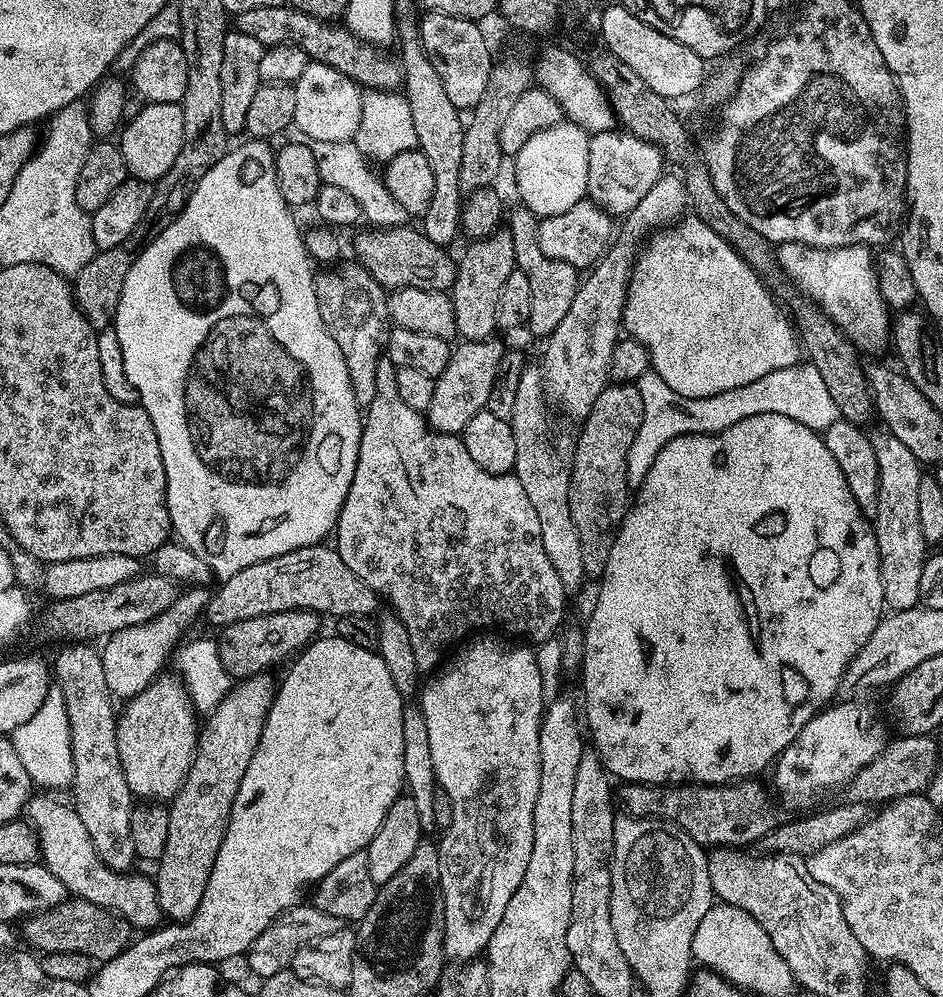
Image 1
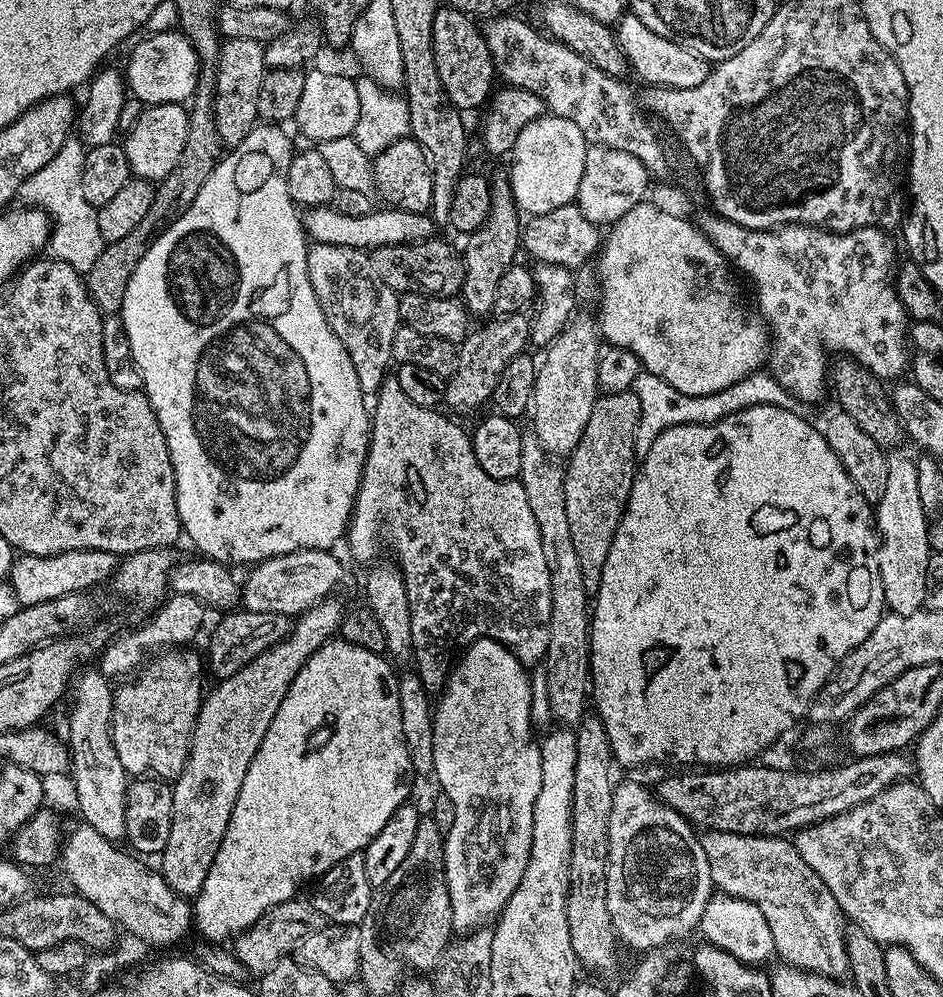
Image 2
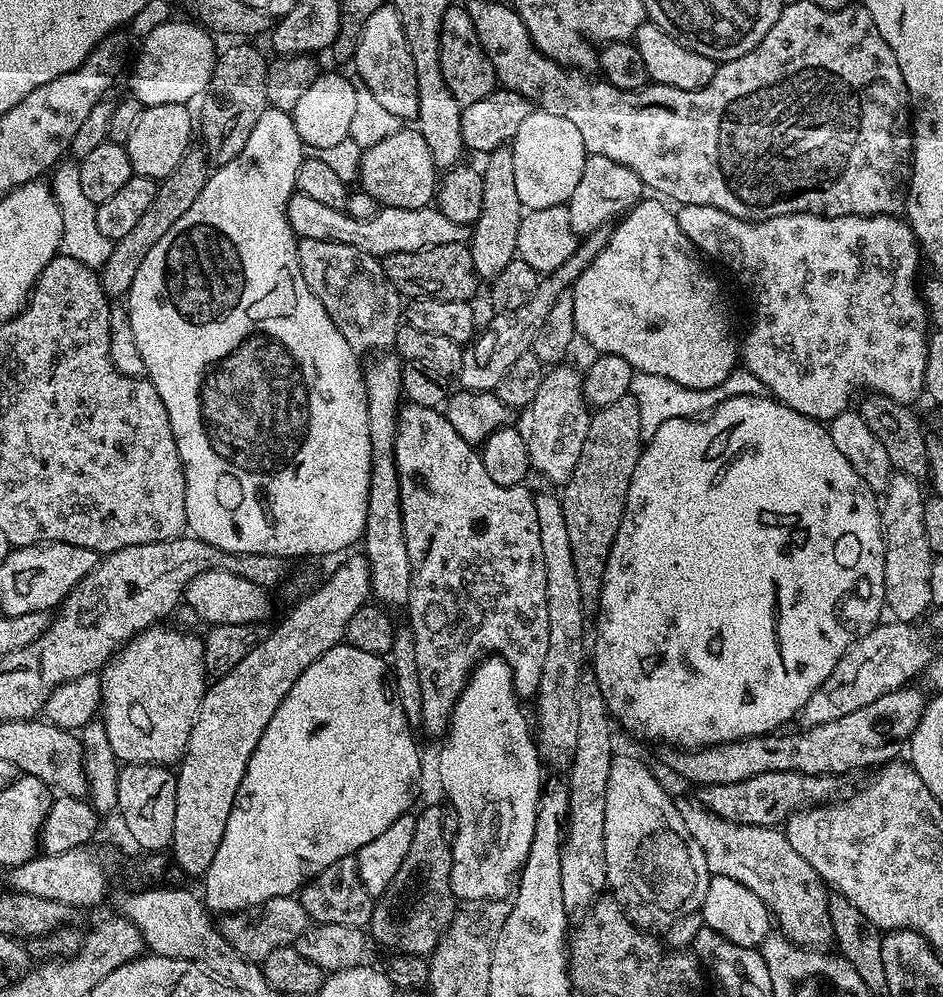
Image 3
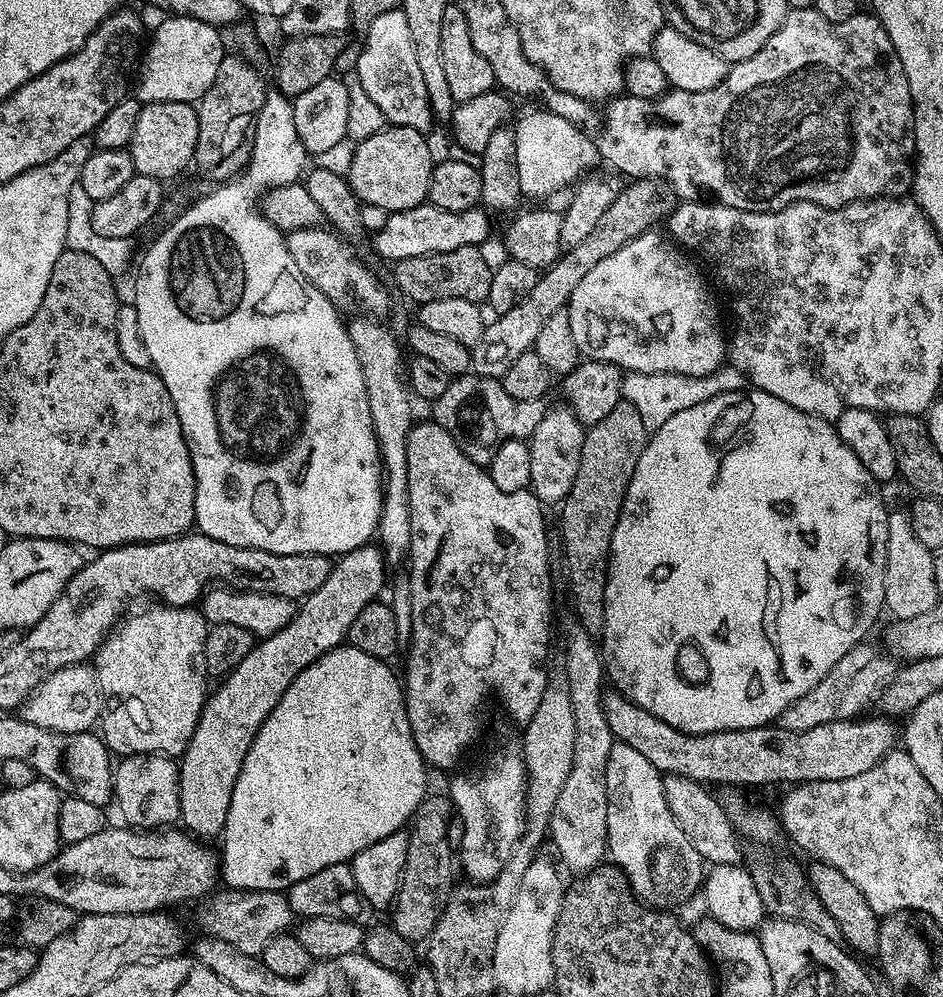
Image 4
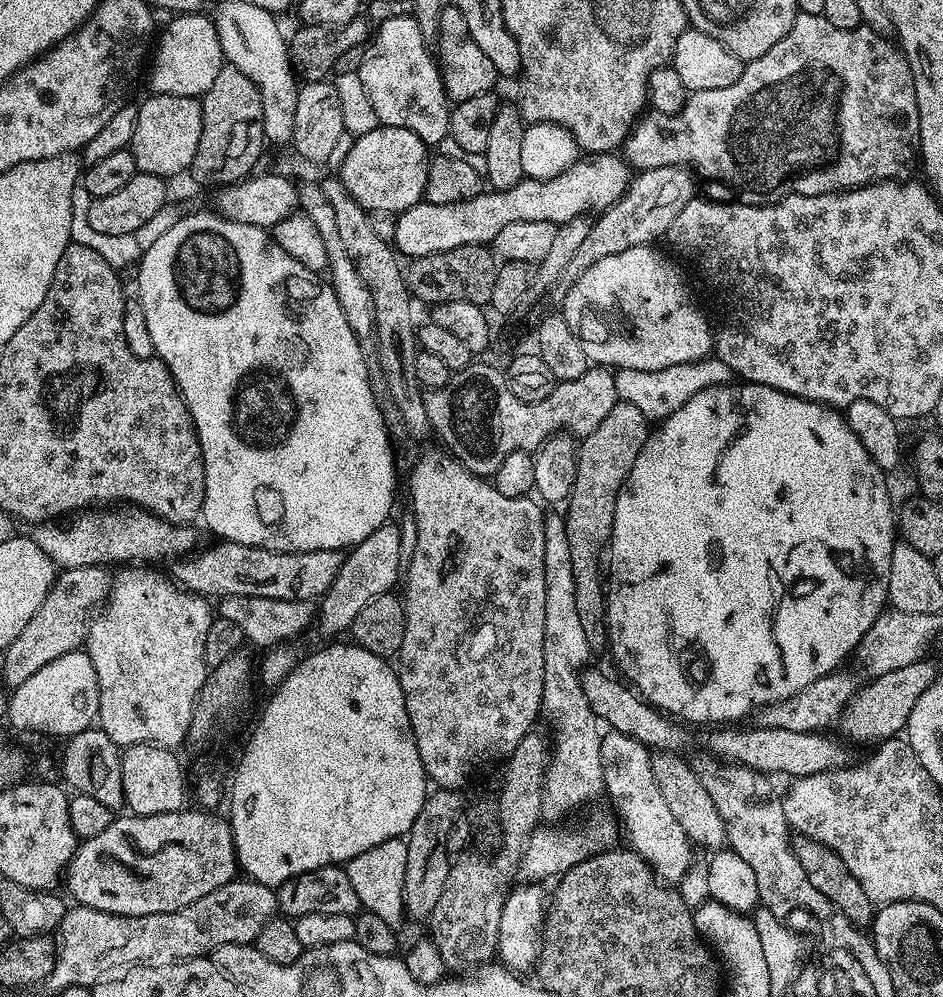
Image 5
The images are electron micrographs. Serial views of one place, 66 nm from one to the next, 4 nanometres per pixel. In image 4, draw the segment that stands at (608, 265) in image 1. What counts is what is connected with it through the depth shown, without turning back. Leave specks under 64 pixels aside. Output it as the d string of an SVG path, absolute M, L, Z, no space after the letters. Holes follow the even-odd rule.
M549 407L545 411L542 422L532 431L527 441L530 450L530 490L540 499L541 505L559 505L570 494L570 486L574 486L574 478L578 478L578 462L582 458L582 442L585 425L580 423L571 408Z

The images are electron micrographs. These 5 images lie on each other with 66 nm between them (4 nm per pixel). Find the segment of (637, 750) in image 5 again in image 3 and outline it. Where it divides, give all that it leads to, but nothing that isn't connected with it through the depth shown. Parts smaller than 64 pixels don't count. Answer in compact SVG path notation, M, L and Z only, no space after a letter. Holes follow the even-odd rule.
M613 755L610 778L606 778L606 874L611 895L629 920L645 930L667 930L686 914L698 912L706 898L710 873L702 846L690 838L677 801L672 801L671 794L660 785L655 774L632 756Z

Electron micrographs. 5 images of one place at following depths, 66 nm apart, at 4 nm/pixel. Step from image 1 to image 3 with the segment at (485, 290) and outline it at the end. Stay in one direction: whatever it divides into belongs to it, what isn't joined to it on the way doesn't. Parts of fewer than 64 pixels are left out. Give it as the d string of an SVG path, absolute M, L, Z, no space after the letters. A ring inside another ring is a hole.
M511 147L495 148L487 153L485 164L482 164L480 177L482 178L482 214L478 214L476 223L470 228L470 247L474 258L474 270L481 281L490 282L512 260L517 259L516 247L518 246L518 226L522 222L526 211L522 202L519 201L517 184L514 182L514 154Z

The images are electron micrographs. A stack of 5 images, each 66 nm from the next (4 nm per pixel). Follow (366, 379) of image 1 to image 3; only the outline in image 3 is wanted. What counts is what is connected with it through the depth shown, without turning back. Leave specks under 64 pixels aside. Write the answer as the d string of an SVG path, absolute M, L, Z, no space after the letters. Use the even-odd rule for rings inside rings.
M318 238L300 240L296 257L306 286L322 302L334 326L342 330L342 338L356 353L380 354L395 345L396 331L402 323L402 297L386 278L383 263L377 257L358 250L358 246L318 242Z

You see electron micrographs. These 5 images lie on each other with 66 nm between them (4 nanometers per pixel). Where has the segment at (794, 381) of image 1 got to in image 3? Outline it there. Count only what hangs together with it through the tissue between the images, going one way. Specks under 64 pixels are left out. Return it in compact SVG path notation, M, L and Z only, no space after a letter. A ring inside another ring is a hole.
M737 366L732 369L731 375L725 384L710 386L706 390L694 390L686 386L678 386L670 378L662 378L658 374L646 374L645 372L636 372L632 378L631 396L638 402L638 422L640 423L640 435L647 438L662 426L670 418L693 418L703 417L705 414L717 408L722 402L726 402L735 396L759 396L765 391L762 382L754 378L748 369L743 366Z

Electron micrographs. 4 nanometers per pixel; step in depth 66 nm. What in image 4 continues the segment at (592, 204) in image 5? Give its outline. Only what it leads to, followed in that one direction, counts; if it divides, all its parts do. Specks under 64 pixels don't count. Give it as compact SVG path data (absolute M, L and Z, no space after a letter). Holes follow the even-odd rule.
M422 203L416 208L393 212L387 222L371 237L376 252L384 260L395 262L402 258L418 258L422 254L438 254L458 250L458 246L480 246L488 236L489 213L477 206L470 210L451 212L438 210L433 204Z

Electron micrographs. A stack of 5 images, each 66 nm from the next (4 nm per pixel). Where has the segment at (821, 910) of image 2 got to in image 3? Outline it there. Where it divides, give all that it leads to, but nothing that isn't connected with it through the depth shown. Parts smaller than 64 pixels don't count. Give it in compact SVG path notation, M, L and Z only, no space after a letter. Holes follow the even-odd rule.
M680 800L678 804L682 814L682 822L686 822L686 830L690 830L690 838L702 846L702 854L706 854L706 866L712 876L725 876L734 878L734 882L742 882L746 890L754 890L758 898L772 913L779 931L788 937L797 946L811 946L813 949L823 949L833 943L832 927L830 926L830 910L828 909L828 897L830 888L824 883L824 879L790 846L790 842L784 837L779 827L763 828L762 826L746 826L738 822L730 822L724 818L718 818L709 812L703 804L688 800Z

